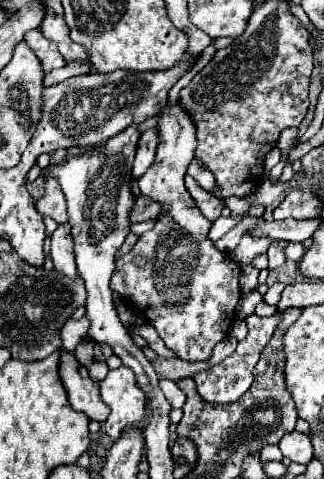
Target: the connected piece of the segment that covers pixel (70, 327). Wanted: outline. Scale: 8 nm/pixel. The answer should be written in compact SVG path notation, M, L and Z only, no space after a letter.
M82 317L80 321L68 319L68 321L64 323L64 327L60 329L62 345L64 345L66 349L74 351L74 347L78 345L78 341L80 341L82 337L86 337L86 333L88 333L88 319L86 319L86 317Z

